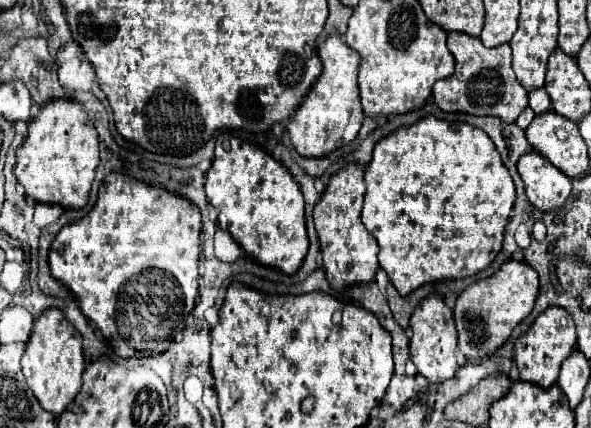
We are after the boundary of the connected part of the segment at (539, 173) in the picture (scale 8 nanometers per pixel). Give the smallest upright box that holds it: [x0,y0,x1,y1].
[518,150,572,210]

